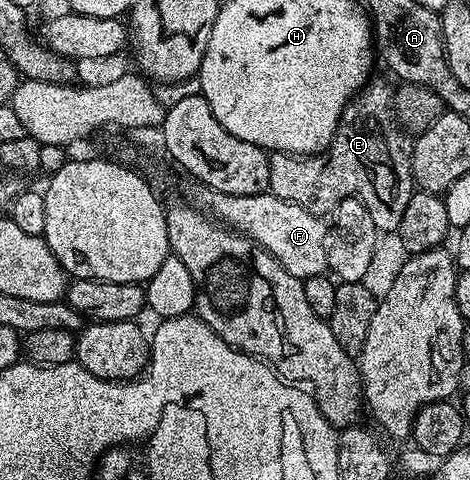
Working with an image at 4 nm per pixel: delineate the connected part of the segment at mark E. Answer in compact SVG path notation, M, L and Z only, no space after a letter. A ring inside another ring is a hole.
M373 84L361 89L348 106L343 110L341 120L333 135L333 141L322 152L312 156L292 156L290 152L269 152L269 191L287 202L295 202L295 206L303 206L303 210L318 214L329 214L344 199L358 199L371 212L378 233L396 233L399 222L403 222L403 210L407 210L407 202L412 198L415 185L413 183L413 140L410 133L397 130L393 133L385 124L393 124L394 89L385 84Z

